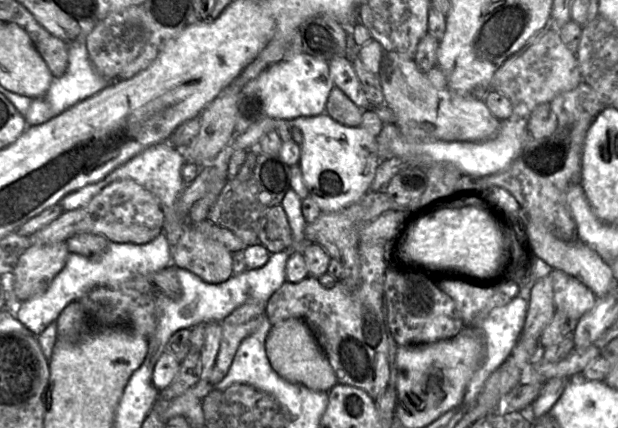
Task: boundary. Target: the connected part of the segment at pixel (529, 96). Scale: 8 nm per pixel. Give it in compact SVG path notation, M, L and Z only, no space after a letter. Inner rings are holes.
M546 27L497 69L491 79L490 90L509 99L512 104L511 119L527 119L535 107L574 89L581 81L583 79L575 54L562 43L557 28Z

